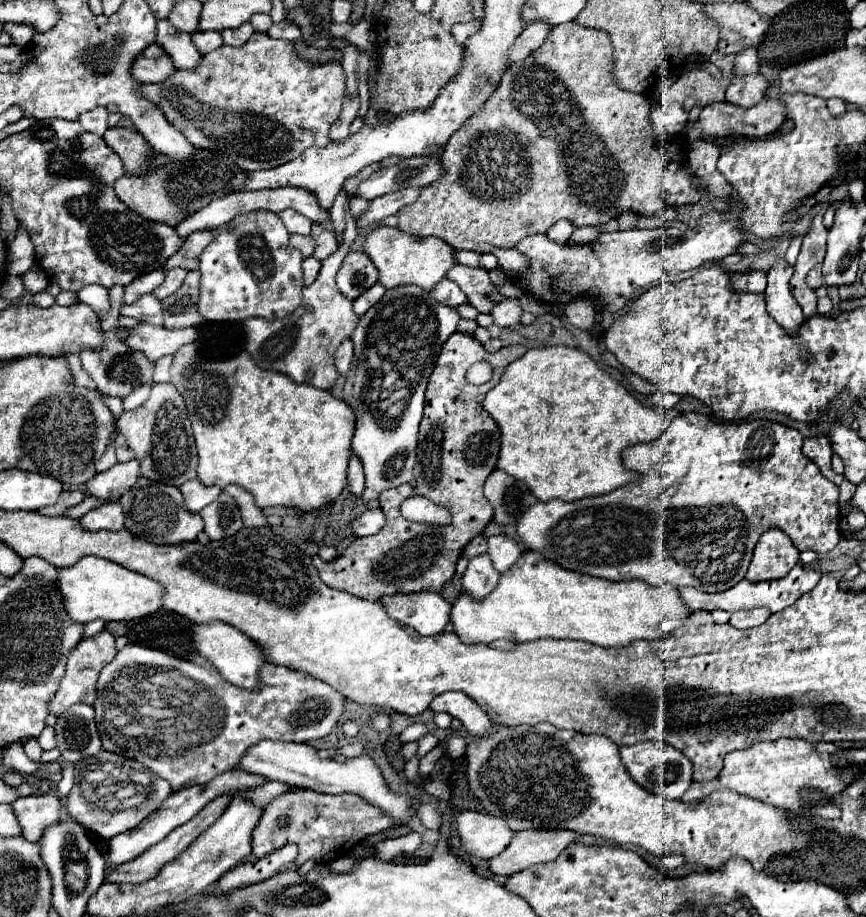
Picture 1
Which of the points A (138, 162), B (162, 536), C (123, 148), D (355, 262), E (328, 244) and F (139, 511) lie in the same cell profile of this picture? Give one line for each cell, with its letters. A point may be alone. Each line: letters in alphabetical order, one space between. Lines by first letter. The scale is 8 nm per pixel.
A C
B F
D
E

